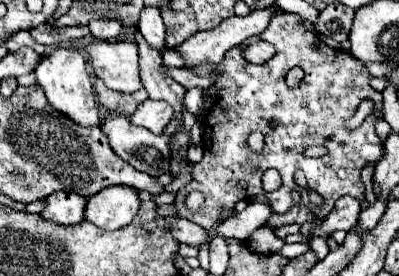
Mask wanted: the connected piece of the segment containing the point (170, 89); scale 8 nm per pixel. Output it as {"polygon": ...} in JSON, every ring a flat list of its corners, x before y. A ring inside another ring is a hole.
{"polygon":[[135,33,135,43,139,47,139,69,141,69,141,81,143,87,147,89,151,99,161,99,167,101,173,109,175,109,175,119,183,119,181,107,183,107,183,95,185,89,173,81,161,67,163,67,163,59,161,59,161,51,153,49,151,45,147,45,147,41,143,41,141,33]]}

